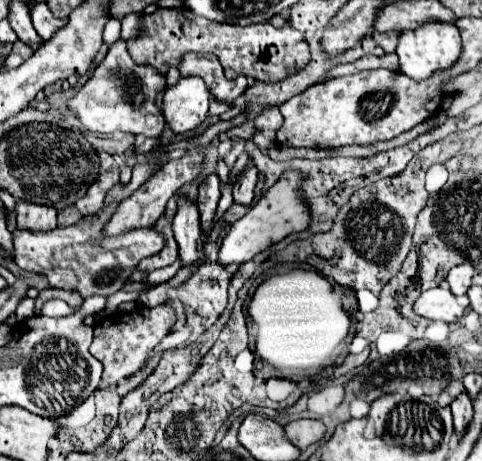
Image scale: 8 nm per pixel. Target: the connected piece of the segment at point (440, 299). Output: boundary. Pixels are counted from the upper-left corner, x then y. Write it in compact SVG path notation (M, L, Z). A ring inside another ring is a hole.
M434 287L424 291L418 297L414 311L422 317L434 321L446 321L446 323L456 323L464 315L464 309L458 305L456 297L446 287Z

